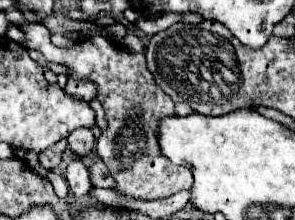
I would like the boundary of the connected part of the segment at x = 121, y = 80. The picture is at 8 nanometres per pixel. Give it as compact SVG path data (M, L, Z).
M24 22L20 30L26 34L26 48L34 48L46 56L48 62L66 64L72 78L88 78L98 88L98 100L106 110L108 128L96 140L96 152L108 166L116 180L116 192L140 200L168 198L192 186L192 170L188 166L174 166L158 146L158 126L166 116L174 116L174 100L154 82L146 68L144 54L120 50L104 36L90 36L76 42L72 48L62 50L50 42L50 30L38 22Z

